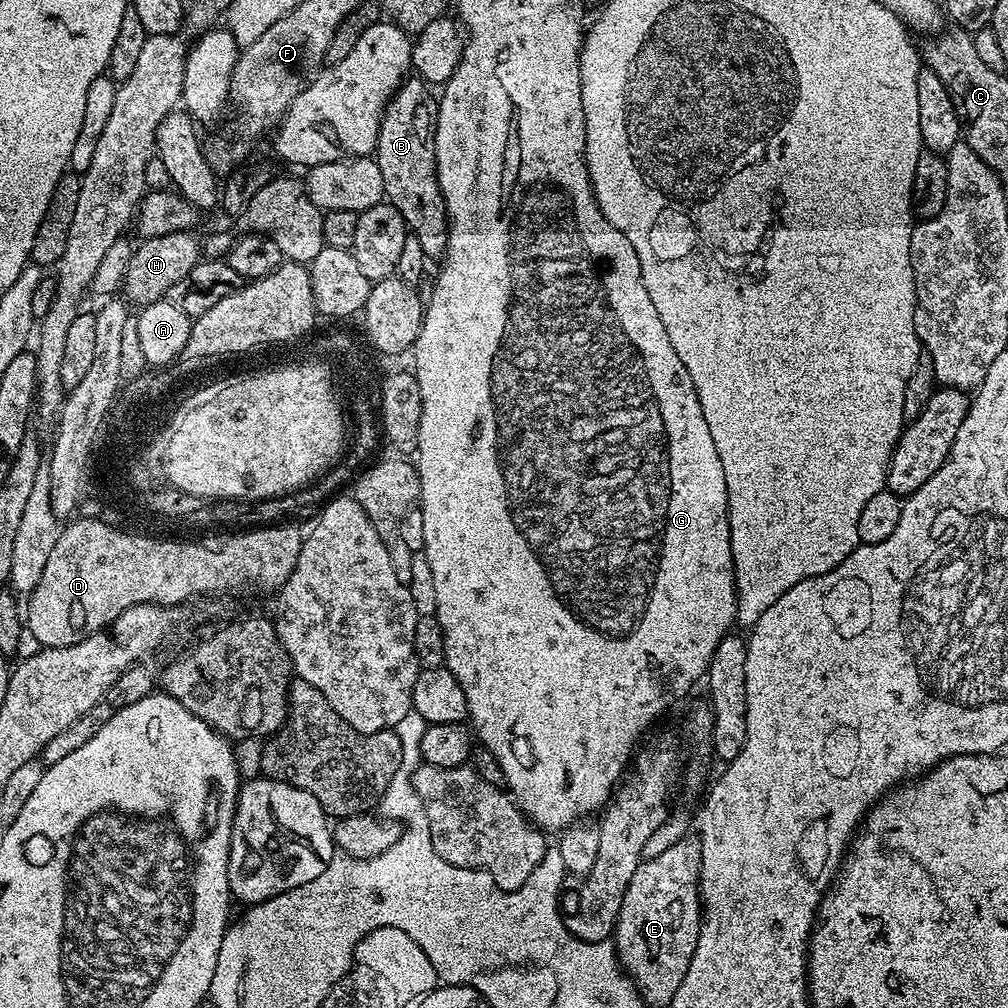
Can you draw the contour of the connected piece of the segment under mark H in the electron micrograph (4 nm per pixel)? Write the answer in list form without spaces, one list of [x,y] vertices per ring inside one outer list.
[[[175,232],[162,234],[158,238],[141,239],[133,247],[130,264],[126,268],[122,296],[129,305],[143,306],[165,299],[174,286],[174,282],[182,282],[190,270],[202,259],[202,244],[195,240],[192,232]]]

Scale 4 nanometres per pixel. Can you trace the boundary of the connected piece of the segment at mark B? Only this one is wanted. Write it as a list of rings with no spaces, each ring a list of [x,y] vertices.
[[[419,78],[405,79],[384,111],[374,159],[378,170],[382,170],[387,203],[392,203],[400,211],[398,216],[403,227],[422,242],[424,253],[430,258],[440,258],[448,241],[448,215],[436,177],[438,100],[432,92],[433,89]]]

